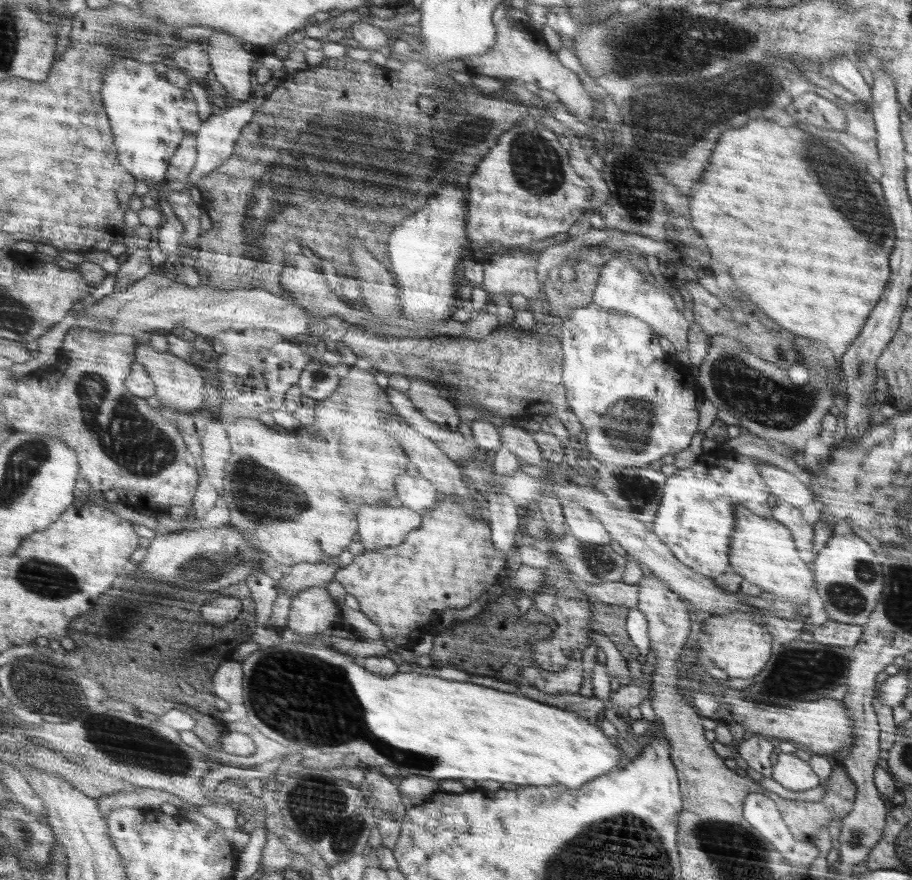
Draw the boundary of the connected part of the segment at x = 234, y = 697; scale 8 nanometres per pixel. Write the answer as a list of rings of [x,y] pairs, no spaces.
[[[228,660],[214,677],[216,694],[229,704],[242,704],[244,699],[244,670],[242,661]]]

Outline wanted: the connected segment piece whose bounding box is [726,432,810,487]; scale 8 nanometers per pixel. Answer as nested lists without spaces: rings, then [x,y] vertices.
[[[752,433],[739,434],[734,438],[726,440],[728,450],[734,450],[742,456],[758,456],[764,461],[796,475],[808,487],[810,485],[810,473],[805,468],[799,467],[793,459],[782,458],[774,450],[774,442],[760,438]]]

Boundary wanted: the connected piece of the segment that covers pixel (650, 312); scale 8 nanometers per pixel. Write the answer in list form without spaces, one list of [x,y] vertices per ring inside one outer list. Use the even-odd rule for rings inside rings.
[[[616,257],[614,262],[609,262],[605,268],[602,268],[593,303],[607,311],[630,312],[643,322],[649,323],[658,336],[664,336],[670,340],[678,352],[687,350],[687,334],[691,322],[684,317],[684,312],[678,310],[676,302],[670,297],[668,291],[662,292],[658,287],[652,286],[650,281],[642,277],[640,269],[632,262],[628,262],[626,258]]]

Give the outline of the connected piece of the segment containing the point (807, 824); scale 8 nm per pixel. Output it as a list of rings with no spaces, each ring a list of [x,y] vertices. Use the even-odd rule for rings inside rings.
[[[835,766],[827,780],[822,780],[822,786],[825,793],[820,801],[807,801],[803,798],[798,800],[784,799],[778,794],[771,792],[770,799],[777,805],[778,811],[782,815],[782,819],[788,825],[789,831],[792,832],[795,839],[799,841],[812,840],[817,833],[817,829],[828,828],[833,819],[842,820],[853,811],[857,798],[857,785],[849,778],[846,770]]]

